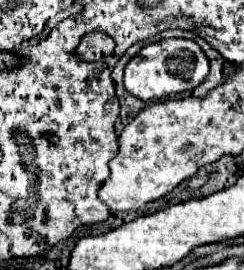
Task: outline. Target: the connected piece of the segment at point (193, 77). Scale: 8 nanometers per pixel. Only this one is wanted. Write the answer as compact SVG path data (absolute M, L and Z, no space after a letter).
M164 39L146 45L136 53L136 57L124 69L124 85L134 97L142 101L160 101L196 89L206 79L208 71L210 63L204 51L194 41Z

